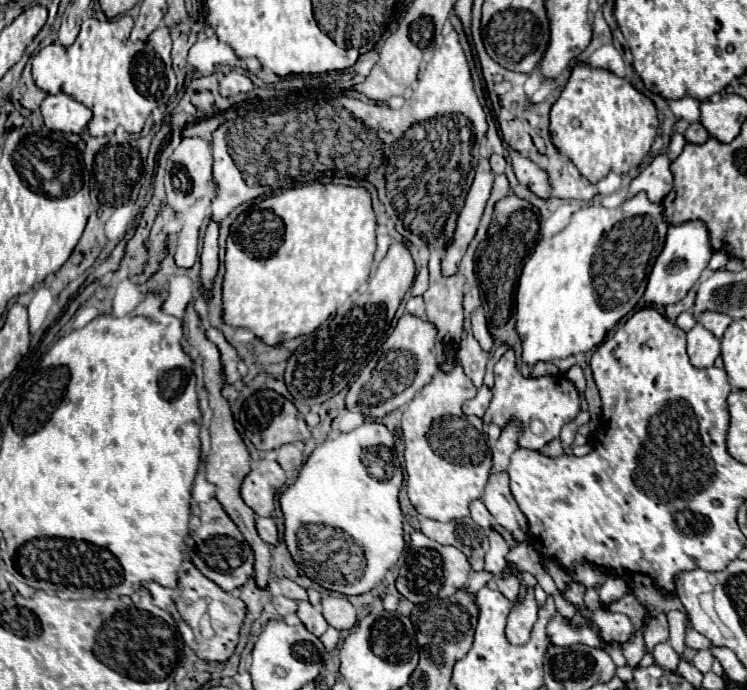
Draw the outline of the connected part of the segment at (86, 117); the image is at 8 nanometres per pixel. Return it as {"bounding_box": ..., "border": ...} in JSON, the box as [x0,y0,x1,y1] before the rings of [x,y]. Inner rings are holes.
{"bounding_box":[41,92,91,134],"border":[[[65,92],[47,94],[45,100],[41,102],[41,114],[49,130],[75,134],[85,130],[91,120],[91,110]]]}

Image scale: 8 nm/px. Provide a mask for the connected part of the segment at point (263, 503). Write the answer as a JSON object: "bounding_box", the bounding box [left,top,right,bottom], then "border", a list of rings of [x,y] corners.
{"bounding_box":[241,460,285,516],"border":[[[257,460],[243,480],[241,496],[259,516],[271,516],[275,508],[275,492],[285,486],[285,470],[275,460]]]}

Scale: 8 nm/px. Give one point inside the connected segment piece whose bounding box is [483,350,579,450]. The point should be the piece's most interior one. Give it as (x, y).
(544, 404)

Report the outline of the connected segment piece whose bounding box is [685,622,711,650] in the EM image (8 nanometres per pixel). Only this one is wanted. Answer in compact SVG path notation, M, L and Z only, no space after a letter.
M687 622L685 644L687 644L687 646L691 646L691 648L695 648L695 650L703 650L703 648L709 648L709 646L711 646L711 642L709 642L703 634L699 634L699 632L691 626L691 622Z

